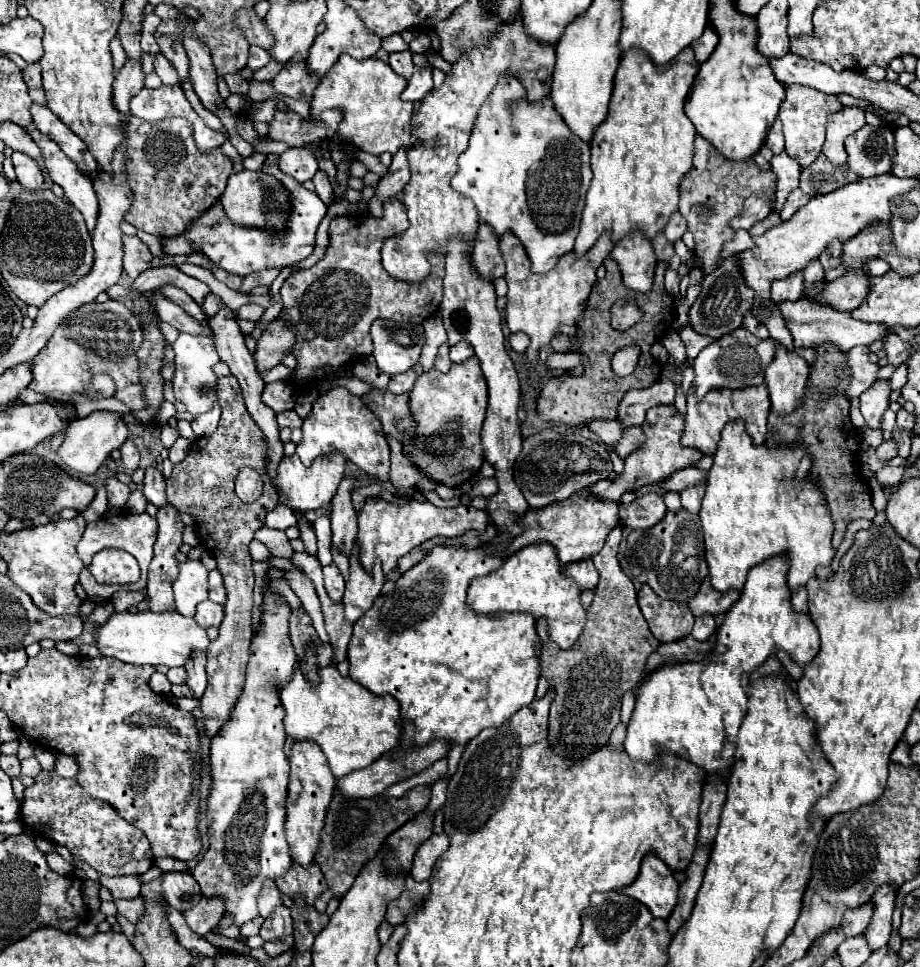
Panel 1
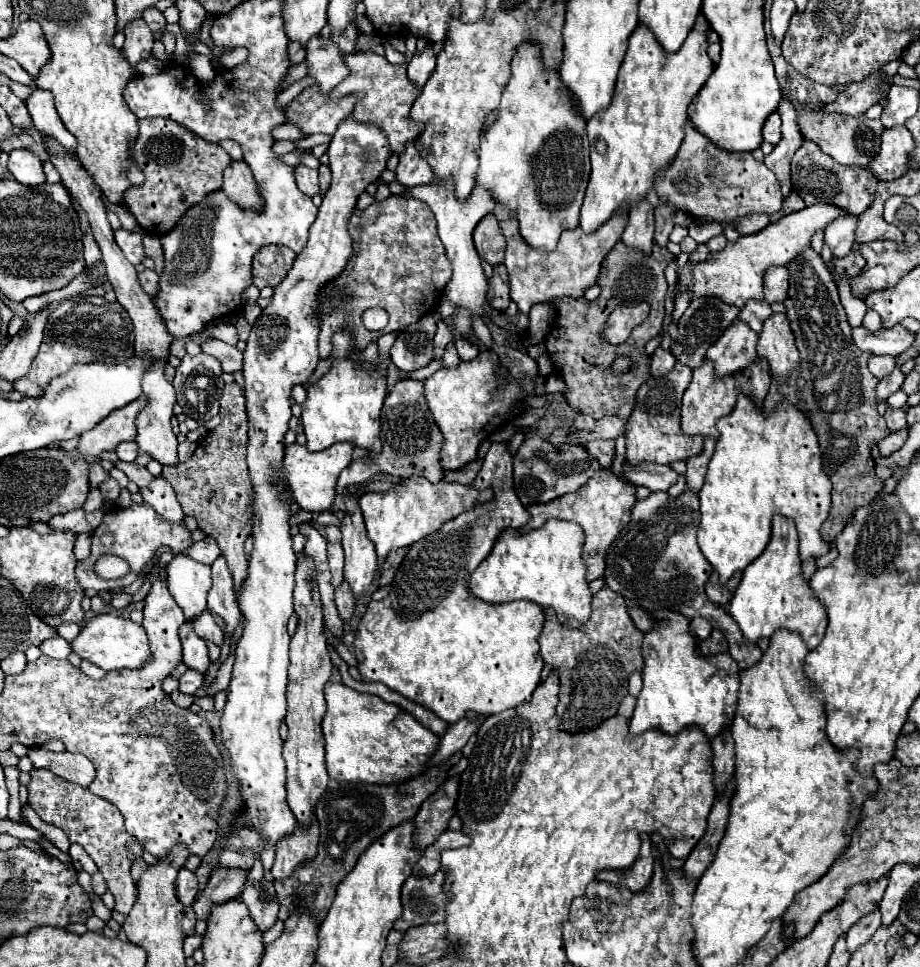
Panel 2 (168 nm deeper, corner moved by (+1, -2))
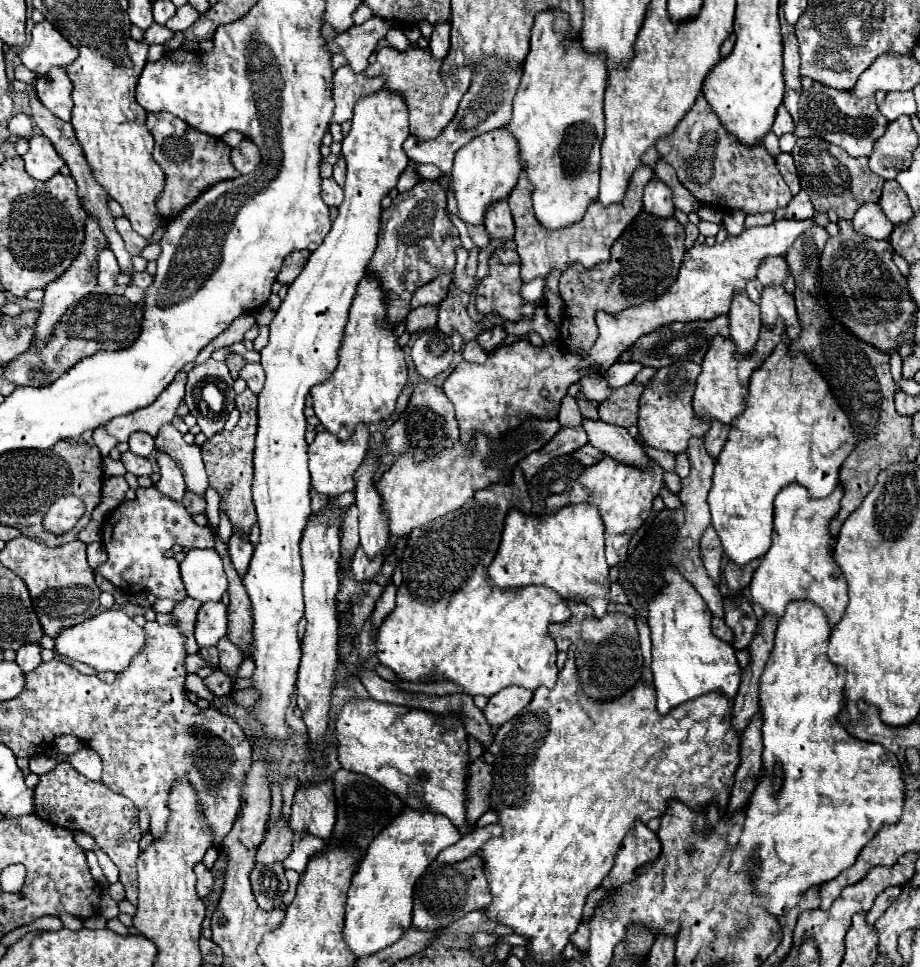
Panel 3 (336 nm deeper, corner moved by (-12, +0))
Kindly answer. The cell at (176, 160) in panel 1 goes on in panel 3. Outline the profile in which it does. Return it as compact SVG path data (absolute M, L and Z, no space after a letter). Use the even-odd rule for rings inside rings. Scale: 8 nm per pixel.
M164 112L148 114L146 126L154 136L154 160L166 174L166 186L158 200L158 208L164 218L168 220L174 218L180 210L192 204L196 196L200 196L212 184L240 176L240 172L236 172L236 168L230 162L232 148L224 144L222 138L214 138L204 132L198 132L196 128L182 122L180 118Z

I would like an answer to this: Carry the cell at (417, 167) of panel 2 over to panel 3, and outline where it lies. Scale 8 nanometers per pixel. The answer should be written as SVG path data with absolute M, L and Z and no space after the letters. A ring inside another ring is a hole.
M488 56L488 60L484 60L484 68L480 68L480 72L476 72L472 76L472 84L470 84L468 92L462 96L458 112L456 112L454 120L448 124L448 128L444 128L444 132L440 132L438 138L424 140L424 142L418 142L414 136L408 136L404 142L406 156L414 162L434 164L444 174L450 174L454 154L464 144L468 144L474 136L480 136L482 132L490 132L494 128L508 124L508 120L512 118L512 98L518 90L520 78L522 78L522 64L520 64L520 68L516 68L516 72L512 72L512 68L508 68L508 64L504 64L504 60L492 60L492 56Z

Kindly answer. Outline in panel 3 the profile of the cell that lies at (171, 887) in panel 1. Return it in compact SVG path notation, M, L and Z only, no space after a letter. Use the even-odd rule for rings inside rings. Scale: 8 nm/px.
M196 864L194 866L194 872L198 876L198 882L196 882L196 892L200 898L206 898L210 892L212 892L212 884L214 884L214 878L210 874L210 870L204 866L204 864Z

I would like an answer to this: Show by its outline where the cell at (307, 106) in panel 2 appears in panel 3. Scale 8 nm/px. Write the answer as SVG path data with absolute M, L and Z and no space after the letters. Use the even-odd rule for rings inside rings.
M348 64L340 66L334 74L334 116L332 122L342 124L346 120L352 118L352 108L354 104L364 98L370 96L372 92L378 92L384 86L384 76L374 76L368 78L364 72L356 74L352 72L352 68L348 68Z

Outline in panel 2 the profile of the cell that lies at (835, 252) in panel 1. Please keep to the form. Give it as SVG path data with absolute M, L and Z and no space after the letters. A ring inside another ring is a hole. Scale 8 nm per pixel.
M837 218L825 228L825 244L831 248L835 258L845 258L853 248L853 236L857 218Z

